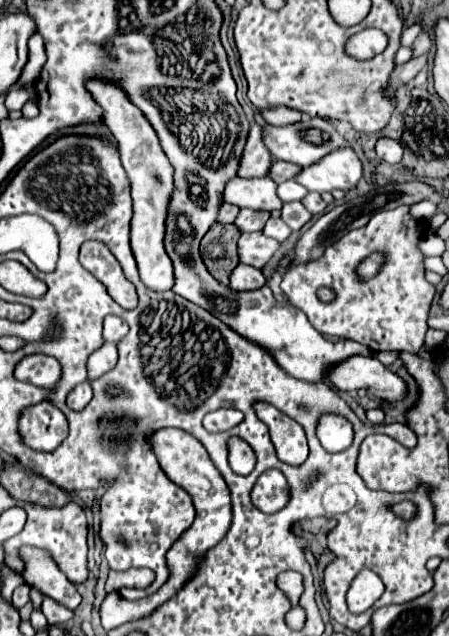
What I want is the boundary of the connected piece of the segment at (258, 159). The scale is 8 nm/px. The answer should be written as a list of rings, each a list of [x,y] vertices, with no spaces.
[[[253,123],[249,129],[249,137],[247,137],[247,145],[245,145],[239,169],[237,169],[237,177],[245,177],[245,179],[265,177],[271,163],[273,163],[273,157],[261,141],[261,127]]]

